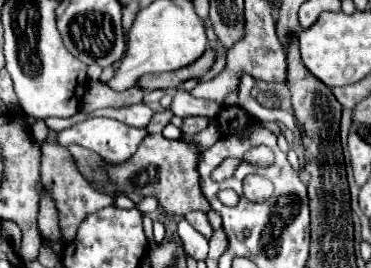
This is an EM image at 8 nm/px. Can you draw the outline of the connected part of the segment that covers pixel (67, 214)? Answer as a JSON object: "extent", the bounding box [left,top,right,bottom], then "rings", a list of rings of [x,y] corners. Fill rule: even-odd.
{"extent":[40,142,114,244],"rings":[[[46,142],[40,146],[40,150],[42,150],[42,184],[48,190],[48,194],[52,196],[52,200],[56,202],[62,242],[68,244],[76,238],[76,228],[84,220],[84,216],[88,216],[90,212],[94,212],[98,208],[114,204],[114,198],[104,192],[93,190],[86,178],[80,174],[72,154],[68,150],[64,150],[62,146]]]}

